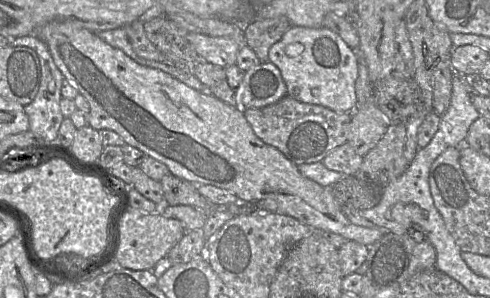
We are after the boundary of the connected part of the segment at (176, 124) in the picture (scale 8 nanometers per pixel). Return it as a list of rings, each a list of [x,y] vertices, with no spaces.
[[[51,21],[40,27],[34,35],[46,43],[55,65],[65,79],[88,101],[88,126],[98,131],[113,130],[127,145],[165,164],[171,175],[193,184],[213,185],[225,189],[243,202],[272,200],[277,206],[276,213],[293,217],[314,231],[336,233],[346,240],[366,246],[374,243],[387,231],[380,227],[366,228],[352,224],[333,197],[330,186],[321,186],[304,177],[296,164],[278,149],[257,137],[244,116],[244,110],[233,107],[214,95],[206,95],[188,87],[159,69],[138,64],[94,32],[70,22]]]

